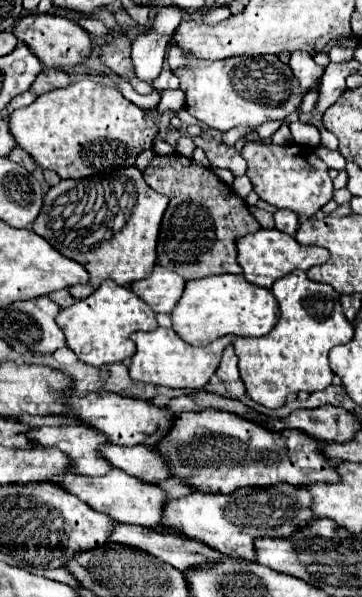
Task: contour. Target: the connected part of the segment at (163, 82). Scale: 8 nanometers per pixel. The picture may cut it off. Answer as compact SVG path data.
M164 68L162 72L160 72L160 76L152 82L152 86L156 88L156 90L168 90L168 88L178 88L178 76L170 70L170 68Z

